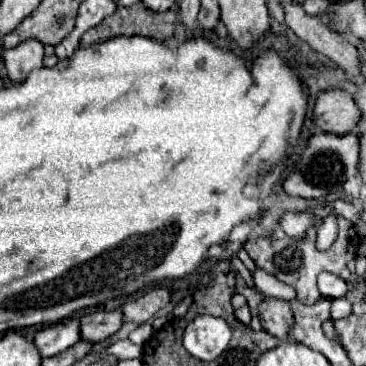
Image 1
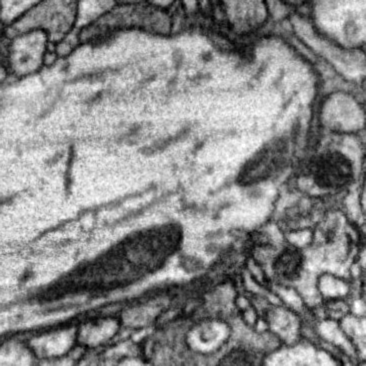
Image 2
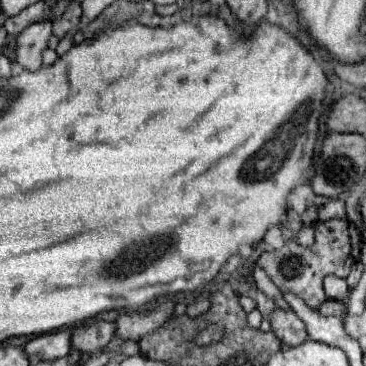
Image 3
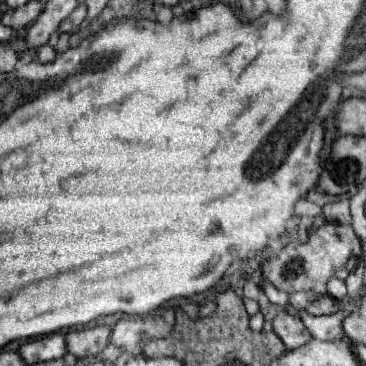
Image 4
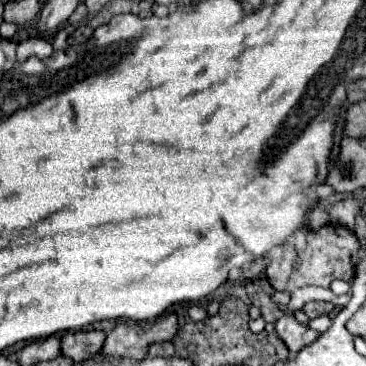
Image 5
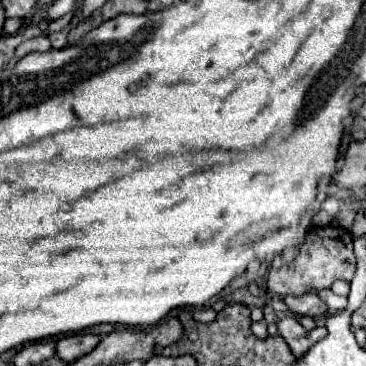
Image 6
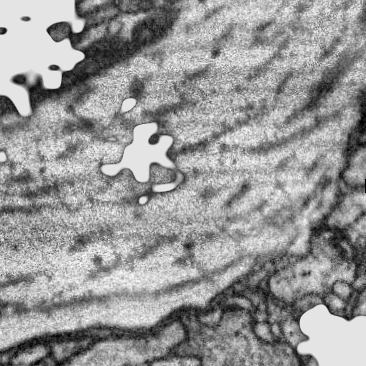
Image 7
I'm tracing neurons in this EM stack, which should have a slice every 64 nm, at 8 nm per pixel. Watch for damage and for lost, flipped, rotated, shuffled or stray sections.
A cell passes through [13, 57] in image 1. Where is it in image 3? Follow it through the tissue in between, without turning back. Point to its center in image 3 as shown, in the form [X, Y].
[33, 42]

